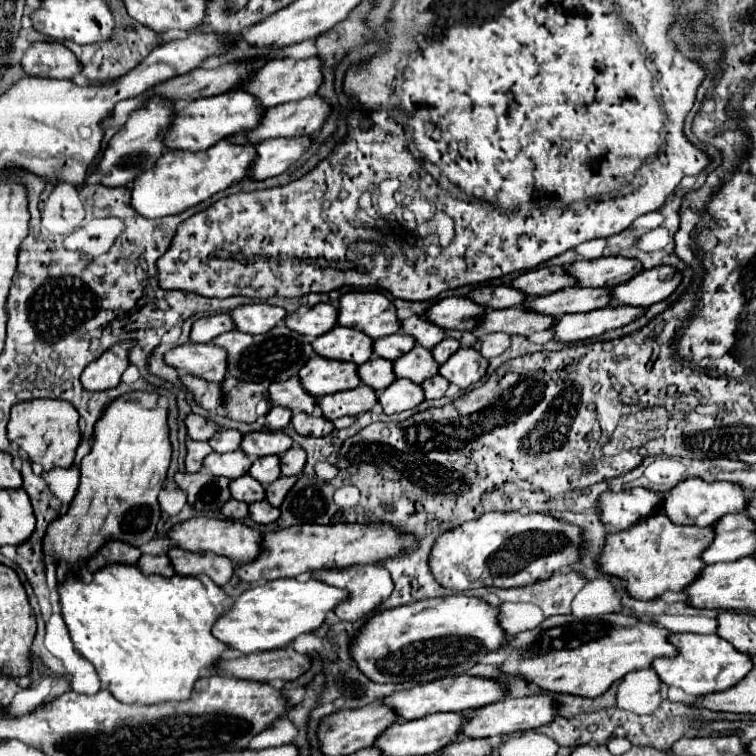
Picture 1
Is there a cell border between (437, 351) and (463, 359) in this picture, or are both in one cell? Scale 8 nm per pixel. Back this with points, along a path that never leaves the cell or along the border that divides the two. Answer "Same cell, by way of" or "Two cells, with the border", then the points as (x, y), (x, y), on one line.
Two cells, with the border (439, 365), (442, 365), (444, 364), (444, 362), (447, 362), (448, 358), (450, 358), (452, 354), (455, 354), (461, 347)

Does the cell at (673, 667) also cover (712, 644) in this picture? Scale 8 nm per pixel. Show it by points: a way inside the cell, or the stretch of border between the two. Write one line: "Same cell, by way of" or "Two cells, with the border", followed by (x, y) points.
Same cell, by way of (693, 667), (701, 648)

